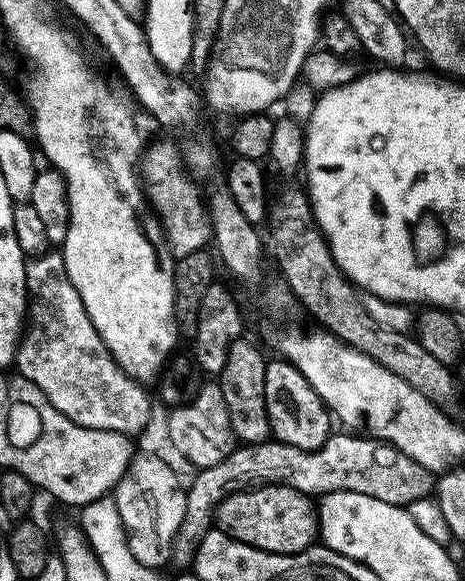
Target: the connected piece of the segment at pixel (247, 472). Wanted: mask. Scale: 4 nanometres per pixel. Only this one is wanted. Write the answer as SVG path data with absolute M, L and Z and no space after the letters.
M343 433L342 437L328 437L320 449L298 449L274 439L256 446L236 447L221 463L198 470L191 486L188 484L185 489L185 519L175 536L174 560L190 562L199 540L212 532L216 506L229 494L241 493L254 485L287 485L304 495L353 491L400 507L408 506L417 498L432 496L431 488L436 487L437 481L431 478L427 465L417 463L386 441Z

